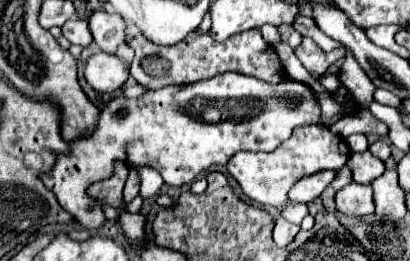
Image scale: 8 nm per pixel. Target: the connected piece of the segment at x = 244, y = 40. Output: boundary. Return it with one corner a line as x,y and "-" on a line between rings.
258,29
244,31
240,35
232,35
222,43
216,43
210,39
210,35
200,35
198,31
192,31
184,41
178,45
162,47
150,43
144,35
136,35
128,39
128,45
136,51
136,57
130,67
130,75
146,85
148,89
162,89
168,85
188,85
200,79
210,79
216,73
224,71
236,71
244,75
252,75
262,81
278,83
284,77
284,67
278,59
278,55
272,51
272,47
262,39

